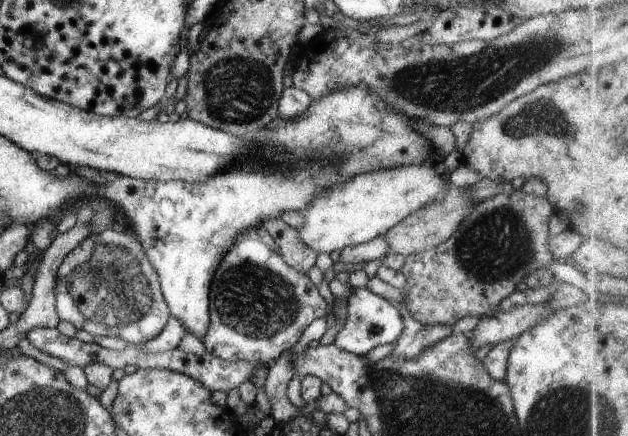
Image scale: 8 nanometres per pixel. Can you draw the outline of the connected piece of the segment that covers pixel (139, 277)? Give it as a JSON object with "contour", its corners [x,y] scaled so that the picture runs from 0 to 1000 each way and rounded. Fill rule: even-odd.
{"contour":[[[175,521],[167,537],[142,539],[104,589],[88,642],[89,709],[94,732],[113,741],[121,757],[132,755],[150,771],[180,768],[220,794],[247,778],[274,722],[256,667],[253,631],[232,594],[225,557],[193,525]]]}

